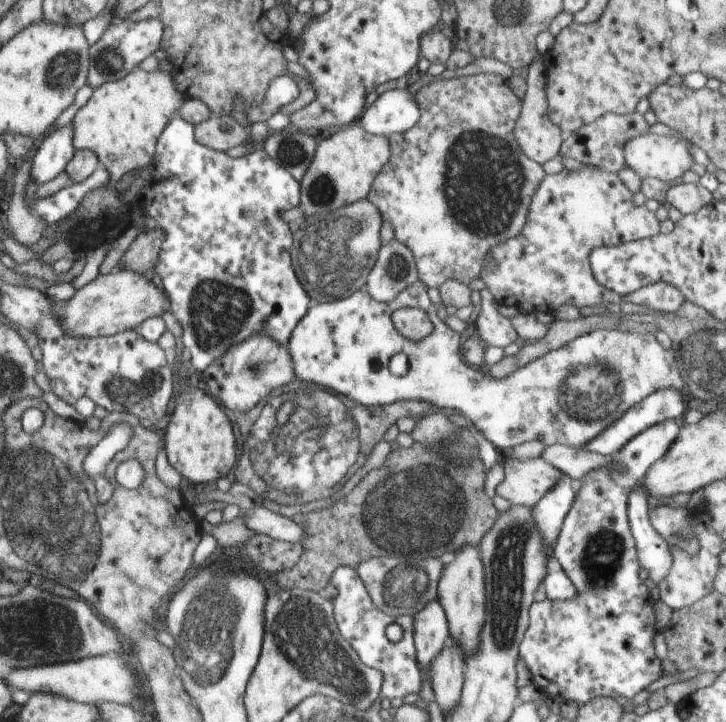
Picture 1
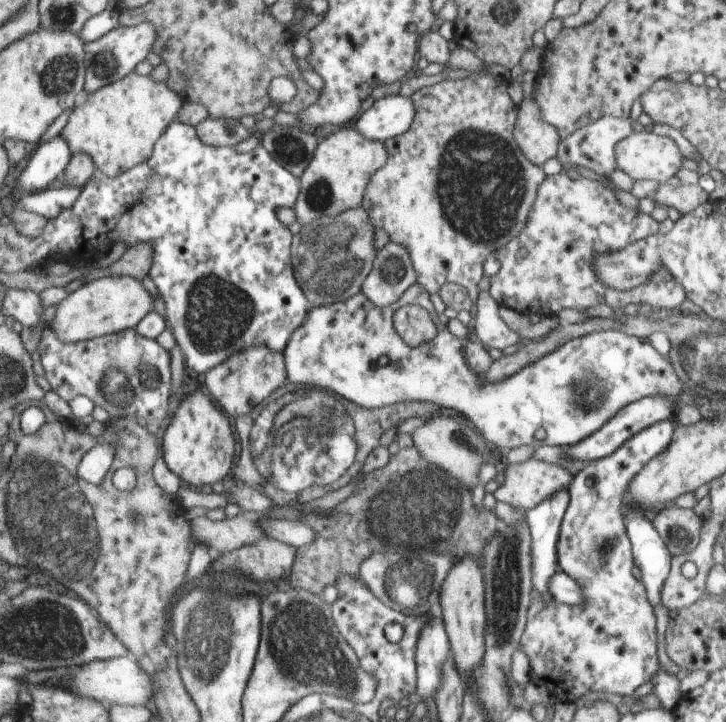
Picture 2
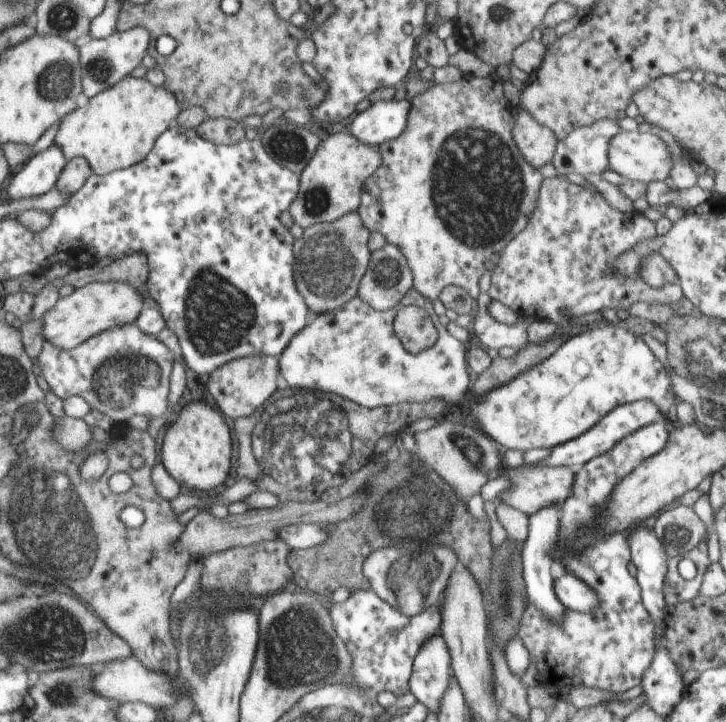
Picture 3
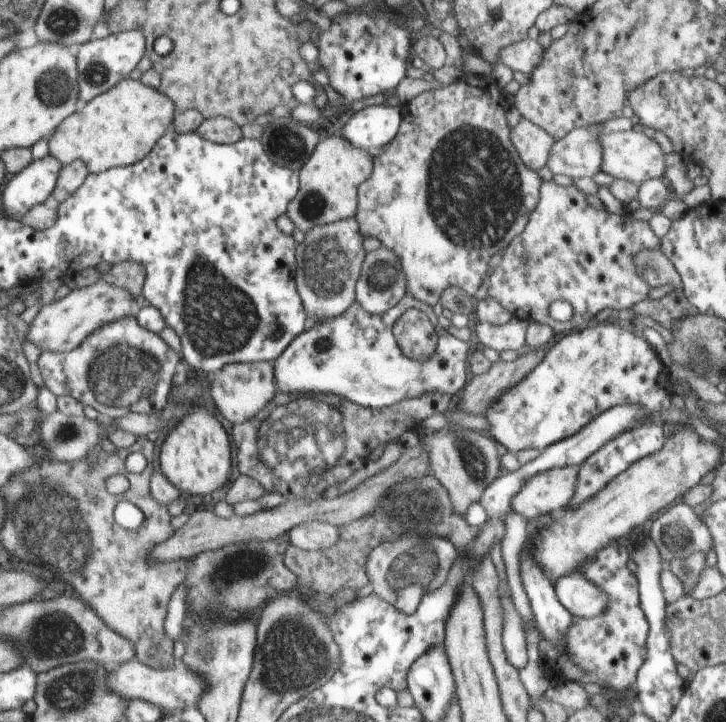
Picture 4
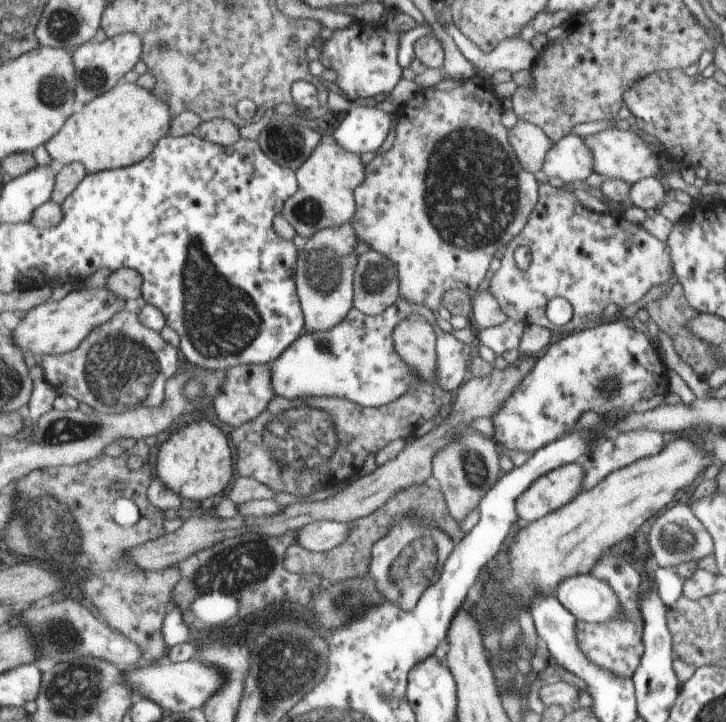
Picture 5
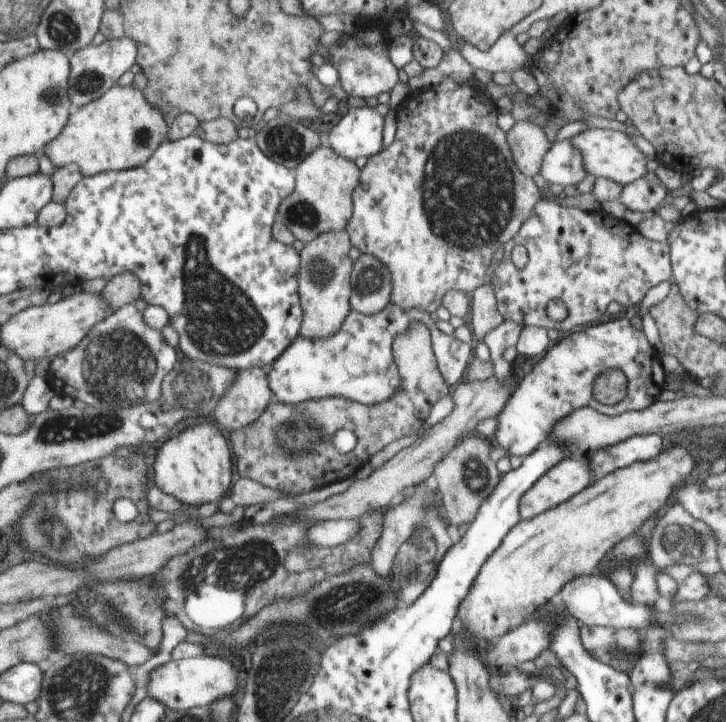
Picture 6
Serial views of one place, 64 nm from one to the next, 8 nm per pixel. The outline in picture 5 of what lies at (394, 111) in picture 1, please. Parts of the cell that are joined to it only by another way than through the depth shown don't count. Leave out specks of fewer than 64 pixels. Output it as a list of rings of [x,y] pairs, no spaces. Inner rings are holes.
[[[351,106],[329,139],[351,154],[375,152],[392,136],[393,116],[395,112],[384,112],[375,106]]]

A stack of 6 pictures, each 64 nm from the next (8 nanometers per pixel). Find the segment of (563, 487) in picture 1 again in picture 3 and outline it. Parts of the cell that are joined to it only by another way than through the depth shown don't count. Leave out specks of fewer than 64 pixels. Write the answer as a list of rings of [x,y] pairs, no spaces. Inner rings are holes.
[[[561,502],[559,504],[551,504],[551,506],[543,506],[533,514],[527,515],[528,526],[527,536],[521,548],[521,559],[523,579],[526,582],[526,596],[529,604],[537,606],[543,614],[547,614],[547,618],[551,618],[551,622],[561,622],[563,614],[565,614],[564,606],[557,600],[553,592],[553,583],[550,575],[550,566],[555,560],[551,558],[551,552],[555,548],[558,541],[558,526],[561,510]]]

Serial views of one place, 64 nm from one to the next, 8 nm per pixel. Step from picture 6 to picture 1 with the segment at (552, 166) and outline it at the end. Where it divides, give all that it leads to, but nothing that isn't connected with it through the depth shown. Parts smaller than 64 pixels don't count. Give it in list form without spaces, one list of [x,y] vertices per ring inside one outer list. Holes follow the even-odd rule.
[[[605,113],[593,122],[568,133],[566,140],[563,141],[562,153],[559,156],[577,160],[584,166],[597,166],[599,170],[618,173],[626,168],[627,142],[645,134],[645,132],[647,132],[647,124],[643,122],[643,118],[639,114]]]

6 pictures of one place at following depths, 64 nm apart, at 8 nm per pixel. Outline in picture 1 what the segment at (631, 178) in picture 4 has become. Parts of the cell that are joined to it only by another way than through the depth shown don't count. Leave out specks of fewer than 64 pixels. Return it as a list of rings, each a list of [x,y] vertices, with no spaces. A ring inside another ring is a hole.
[[[641,134],[626,144],[626,168],[630,167],[635,174],[639,174],[641,179],[657,178],[657,180],[669,182],[679,176],[682,177],[685,172],[690,171],[691,166],[695,163],[688,152],[690,145],[693,144],[681,136]]]

